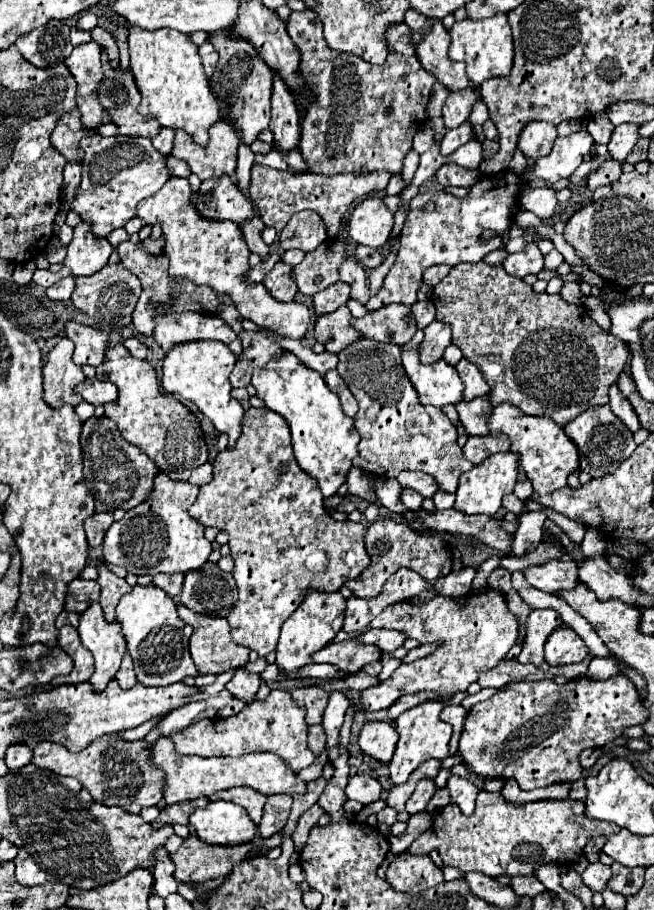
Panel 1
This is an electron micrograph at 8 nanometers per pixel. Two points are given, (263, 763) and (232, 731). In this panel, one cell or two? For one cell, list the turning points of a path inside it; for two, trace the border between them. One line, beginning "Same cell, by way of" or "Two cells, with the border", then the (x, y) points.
Two cells, with the border (169, 737), (173, 741), (175, 750), (182, 755), (212, 758), (239, 757), (252, 753), (271, 753), (283, 758), (298, 773)

